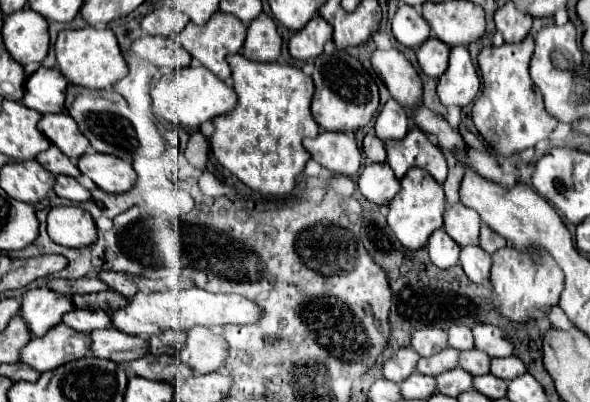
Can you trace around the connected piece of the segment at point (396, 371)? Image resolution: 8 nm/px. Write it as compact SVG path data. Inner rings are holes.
M400 348L388 360L384 360L382 376L392 382L402 382L404 378L408 378L408 374L414 372L418 358L420 356L412 348Z

